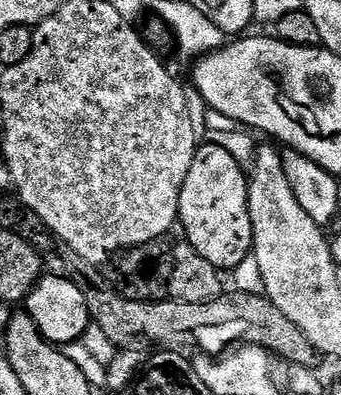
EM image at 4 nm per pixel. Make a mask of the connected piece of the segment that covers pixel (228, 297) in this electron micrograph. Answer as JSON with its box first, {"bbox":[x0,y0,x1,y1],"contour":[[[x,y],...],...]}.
{"bbox":[46,245,323,369],"contour":[[[62,245],[50,253],[46,259],[47,268],[53,274],[65,276],[75,283],[86,299],[89,318],[93,324],[102,327],[102,331],[117,345],[127,344],[130,340],[150,339],[168,341],[172,335],[192,333],[202,329],[216,329],[230,325],[248,325],[253,331],[253,342],[262,346],[279,360],[287,364],[316,369],[323,356],[306,335],[290,322],[264,294],[250,294],[231,290],[209,303],[182,303],[171,299],[158,301],[134,301],[122,296],[107,280],[107,276],[92,261],[88,261],[74,252],[72,248]]]}

